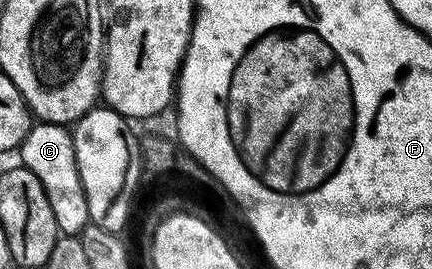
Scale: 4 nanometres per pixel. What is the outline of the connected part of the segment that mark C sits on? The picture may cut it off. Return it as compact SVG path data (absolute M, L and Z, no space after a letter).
M36 122L30 133L23 138L17 148L22 166L29 169L41 181L45 197L49 197L49 206L64 236L78 236L91 223L89 203L85 201L85 189L81 185L81 173L77 169L74 134L62 123Z

